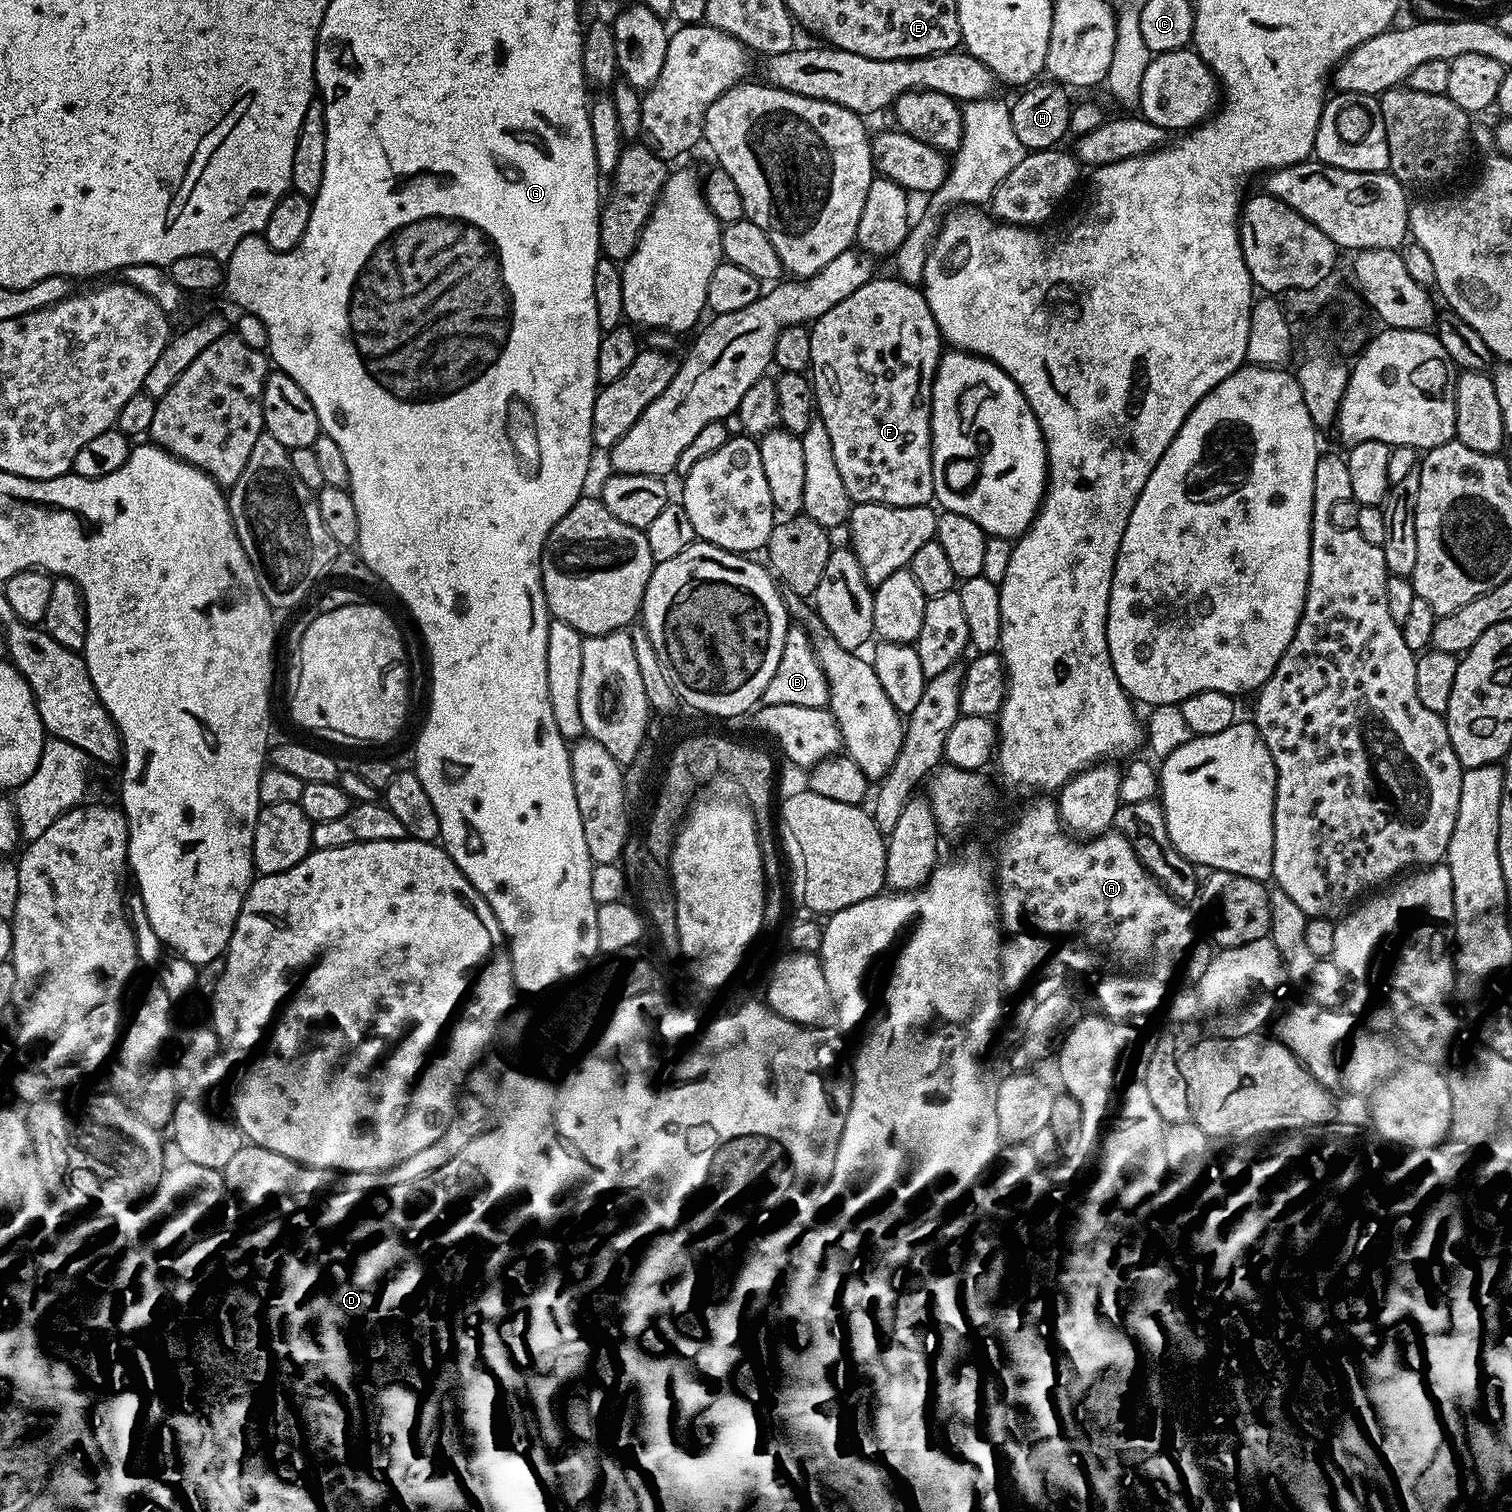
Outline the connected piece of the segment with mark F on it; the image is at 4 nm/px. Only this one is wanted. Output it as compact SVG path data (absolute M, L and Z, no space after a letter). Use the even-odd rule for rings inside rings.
M874 278L850 298L842 298L838 306L826 310L811 325L810 340L810 379L812 389L816 392L816 412L818 418L826 426L830 434L830 450L834 450L834 466L838 466L838 475L846 485L846 494L856 504L885 504L886 506L922 506L931 505L936 491L934 490L934 466L932 465L932 387L936 371L940 365L942 355L942 337L938 322L934 322L934 314L926 302L923 291L917 285L907 284L898 278L880 280Z

